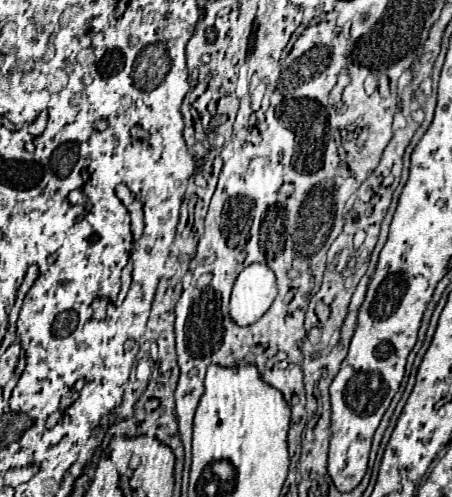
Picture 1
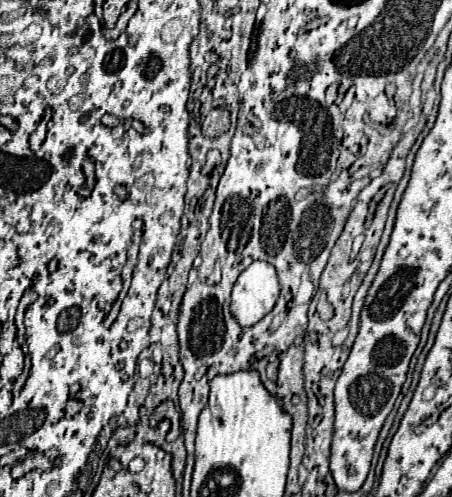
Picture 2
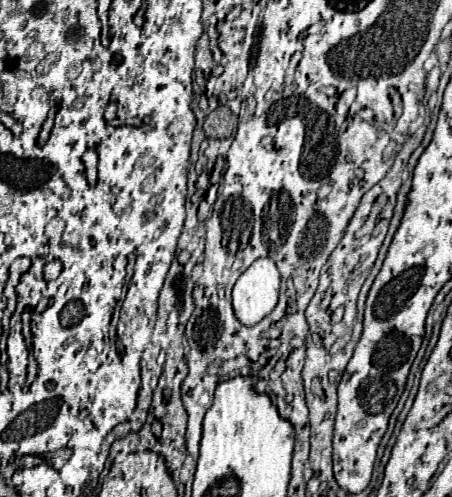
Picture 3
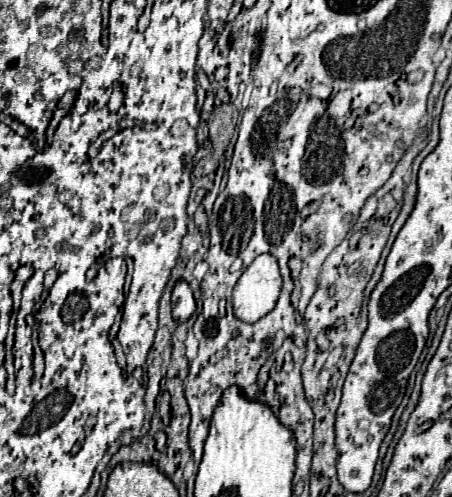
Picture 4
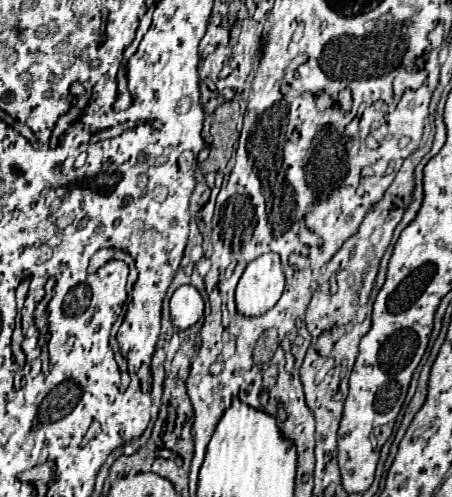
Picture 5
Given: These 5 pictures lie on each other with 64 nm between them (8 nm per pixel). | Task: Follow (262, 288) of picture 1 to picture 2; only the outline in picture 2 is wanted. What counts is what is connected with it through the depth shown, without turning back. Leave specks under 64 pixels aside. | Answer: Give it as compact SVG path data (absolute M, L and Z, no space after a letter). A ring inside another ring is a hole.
M252 262L234 284L230 310L240 326L254 326L274 308L278 294L278 276L272 264Z

